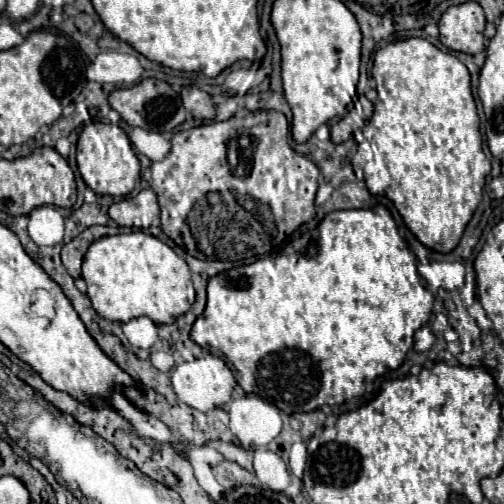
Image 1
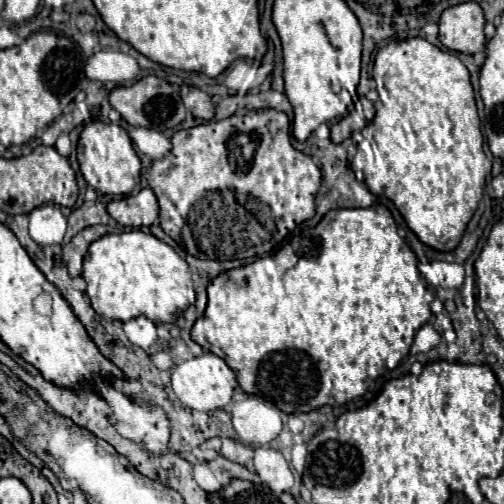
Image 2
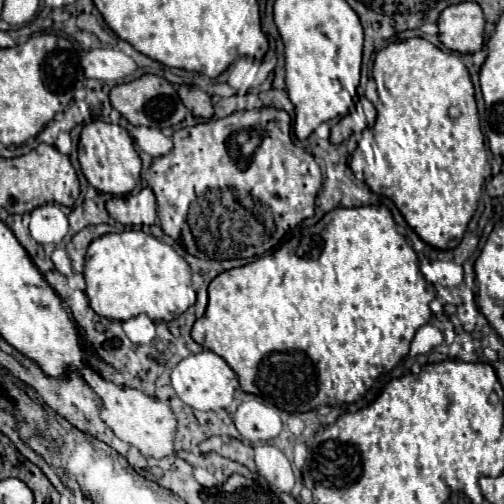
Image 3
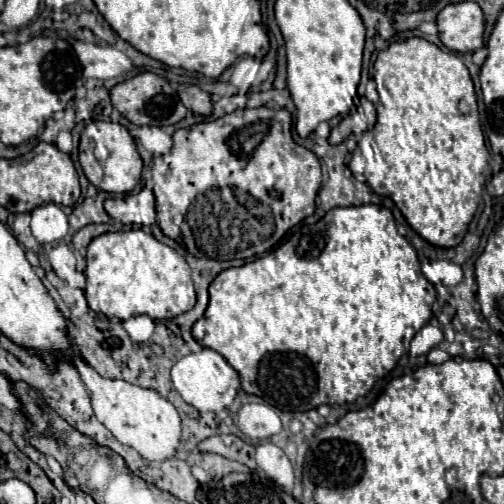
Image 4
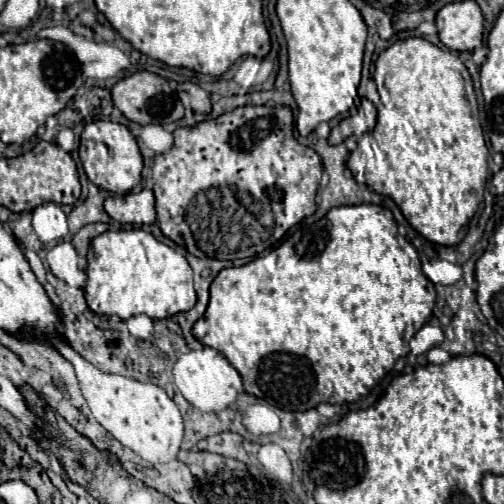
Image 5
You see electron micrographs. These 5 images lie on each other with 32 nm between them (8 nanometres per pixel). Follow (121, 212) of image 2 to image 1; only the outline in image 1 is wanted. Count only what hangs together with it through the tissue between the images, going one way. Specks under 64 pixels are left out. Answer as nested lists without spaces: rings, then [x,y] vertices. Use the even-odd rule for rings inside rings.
[[[150,188],[138,192],[134,198],[124,198],[110,206],[110,218],[116,224],[138,230],[150,228],[152,222],[158,218],[158,214],[160,210],[158,210],[156,194]]]

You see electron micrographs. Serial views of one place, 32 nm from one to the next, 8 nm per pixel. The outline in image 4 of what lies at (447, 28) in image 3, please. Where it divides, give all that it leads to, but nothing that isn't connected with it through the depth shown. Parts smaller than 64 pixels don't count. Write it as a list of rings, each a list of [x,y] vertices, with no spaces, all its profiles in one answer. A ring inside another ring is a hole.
[[[476,2],[450,4],[438,14],[440,42],[454,52],[474,52],[484,46],[484,16]]]

